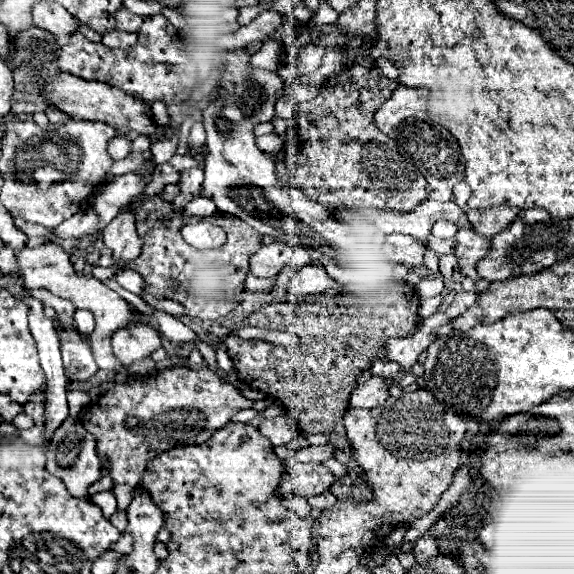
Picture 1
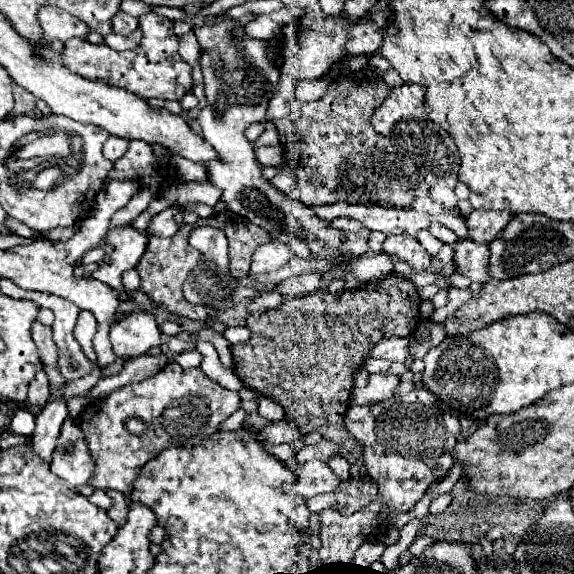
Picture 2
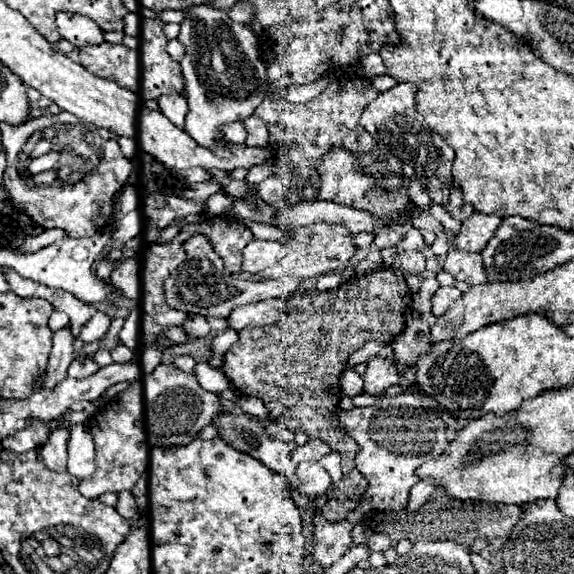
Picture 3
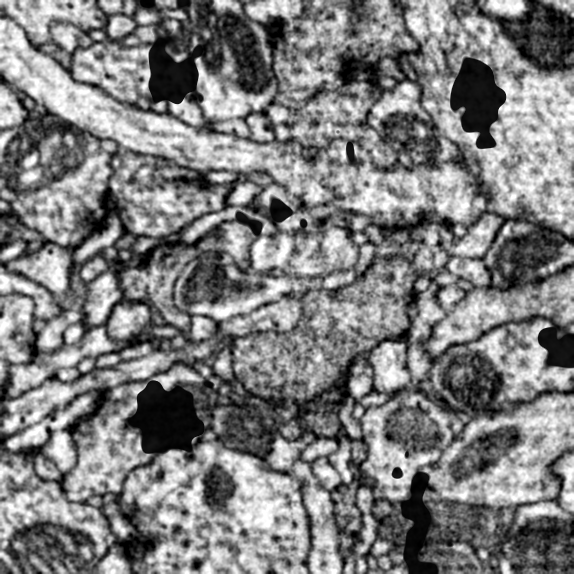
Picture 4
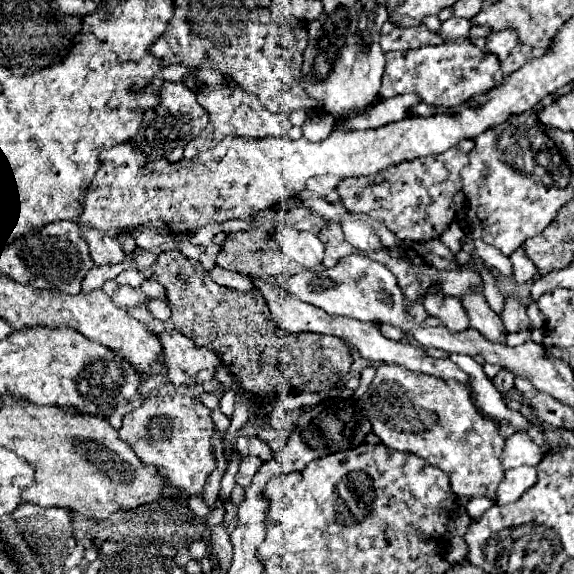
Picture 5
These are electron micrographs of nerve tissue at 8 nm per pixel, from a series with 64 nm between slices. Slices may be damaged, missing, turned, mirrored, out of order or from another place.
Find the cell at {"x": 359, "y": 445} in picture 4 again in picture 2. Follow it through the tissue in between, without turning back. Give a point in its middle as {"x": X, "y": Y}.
{"x": 311, "y": 372}

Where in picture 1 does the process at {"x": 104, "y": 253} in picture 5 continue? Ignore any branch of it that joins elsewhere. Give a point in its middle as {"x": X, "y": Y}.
{"x": 488, "y": 222}

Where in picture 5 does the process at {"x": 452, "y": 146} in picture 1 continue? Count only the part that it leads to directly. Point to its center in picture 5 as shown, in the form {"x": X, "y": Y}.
{"x": 178, "y": 118}

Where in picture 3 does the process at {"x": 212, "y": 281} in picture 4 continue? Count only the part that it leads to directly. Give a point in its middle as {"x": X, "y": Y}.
{"x": 201, "y": 288}

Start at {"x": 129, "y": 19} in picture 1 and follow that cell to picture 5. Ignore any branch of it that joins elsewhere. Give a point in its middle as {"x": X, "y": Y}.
{"x": 456, "y": 28}

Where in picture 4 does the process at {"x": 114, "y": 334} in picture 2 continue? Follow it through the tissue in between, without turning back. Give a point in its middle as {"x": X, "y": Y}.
{"x": 129, "y": 321}

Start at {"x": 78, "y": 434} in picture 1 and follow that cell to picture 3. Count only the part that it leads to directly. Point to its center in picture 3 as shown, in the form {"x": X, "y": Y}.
{"x": 82, "y": 449}

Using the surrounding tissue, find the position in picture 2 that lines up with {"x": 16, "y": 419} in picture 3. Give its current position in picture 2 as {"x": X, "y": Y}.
{"x": 6, "y": 420}

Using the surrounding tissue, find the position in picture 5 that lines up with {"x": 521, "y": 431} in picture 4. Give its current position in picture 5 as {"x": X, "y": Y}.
{"x": 52, "y": 431}

